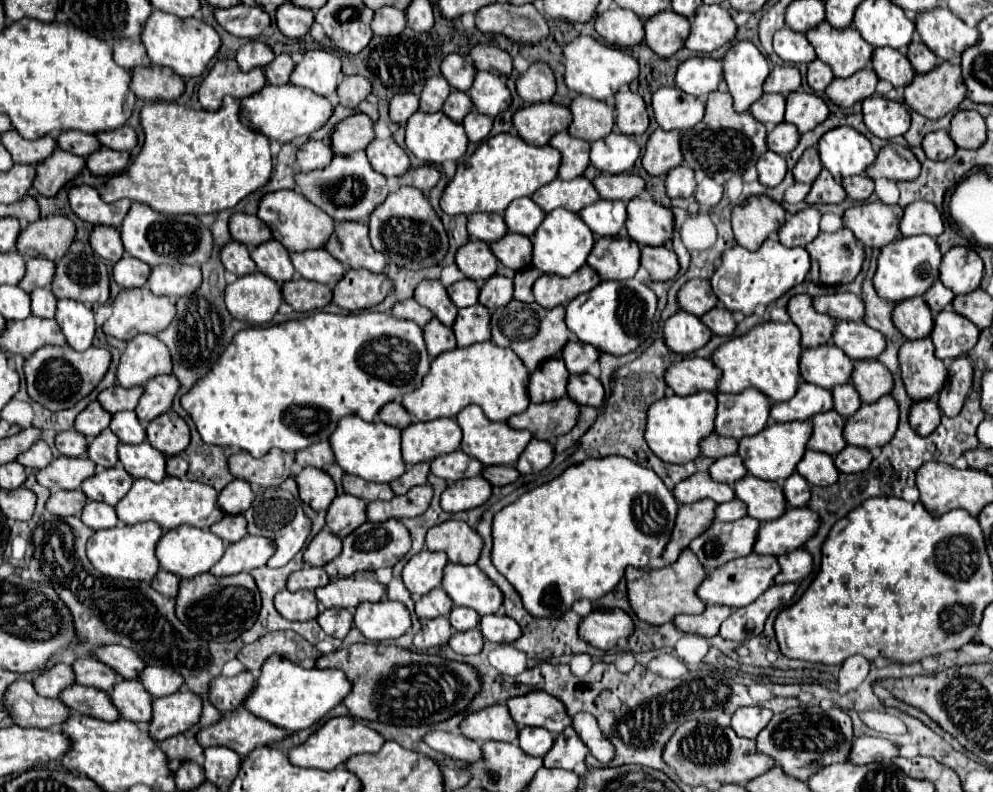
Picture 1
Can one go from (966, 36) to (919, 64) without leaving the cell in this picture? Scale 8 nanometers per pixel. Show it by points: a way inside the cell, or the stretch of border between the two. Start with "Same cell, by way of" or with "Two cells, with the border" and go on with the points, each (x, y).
Two cells, with the border (917, 37), (921, 39), (921, 41), (926, 46), (928, 46), (928, 48), (937, 56), (937, 59), (939, 59), (940, 61)

